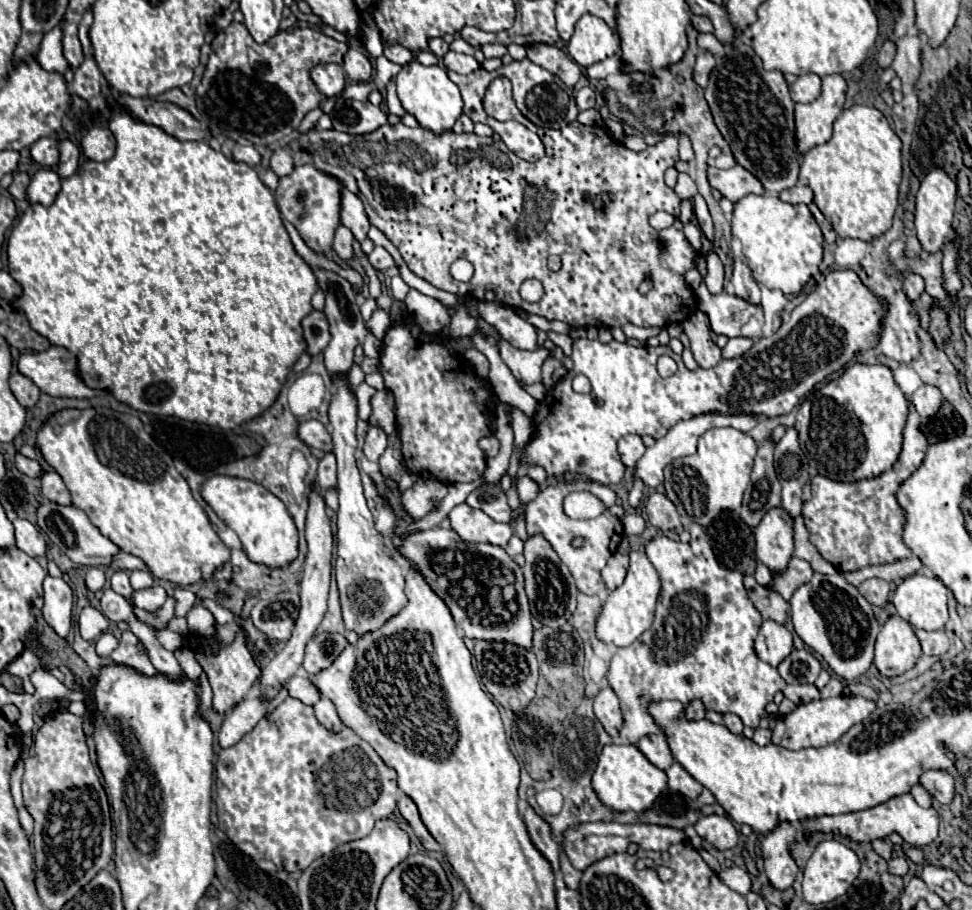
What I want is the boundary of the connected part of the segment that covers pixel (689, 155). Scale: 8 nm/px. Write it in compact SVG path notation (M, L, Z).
M679 135L679 158L680 160L691 162L694 157L691 141L687 135Z

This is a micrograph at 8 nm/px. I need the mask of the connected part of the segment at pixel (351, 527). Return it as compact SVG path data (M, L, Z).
M348 373L332 375L332 399L328 409L328 419L332 427L332 445L338 463L338 557L336 557L336 581L340 591L342 615L346 629L354 629L358 635L378 629L394 613L406 605L404 597L404 573L402 567L392 559L392 551L386 541L378 535L374 527L372 513L366 505L360 473L356 467L356 421L358 421L358 401L356 393L350 389Z

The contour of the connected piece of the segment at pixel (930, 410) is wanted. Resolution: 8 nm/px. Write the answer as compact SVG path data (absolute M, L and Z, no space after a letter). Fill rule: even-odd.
M922 385L920 389L916 389L912 393L912 405L920 413L920 417L926 421L928 417L932 417L940 409L942 393L934 385Z

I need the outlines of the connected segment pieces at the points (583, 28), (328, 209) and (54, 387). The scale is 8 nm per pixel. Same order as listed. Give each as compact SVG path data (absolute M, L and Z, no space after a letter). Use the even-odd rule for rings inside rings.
M582 15L568 41L568 55L582 67L604 61L620 49L618 35L596 15Z
M306 163L306 165L294 167L294 171L288 177L282 177L278 189L274 191L282 217L288 219L298 229L304 243L316 253L324 253L332 247L334 231L340 225L340 217L338 217L340 187L342 185L336 179L320 173L310 163Z
M50 347L42 353L24 353L18 357L16 367L22 375L32 379L40 391L54 397L90 399L94 395L104 395L104 391L82 385L76 373L76 357L62 347Z

